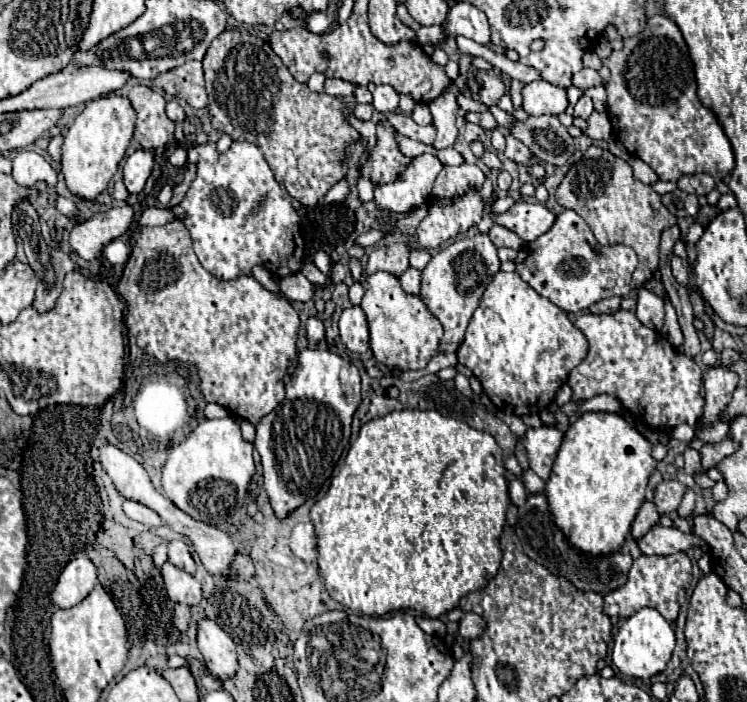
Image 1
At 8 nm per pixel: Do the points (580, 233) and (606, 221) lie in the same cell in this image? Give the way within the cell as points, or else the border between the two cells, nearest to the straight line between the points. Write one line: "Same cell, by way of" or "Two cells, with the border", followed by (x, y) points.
Two cells, with the border (567, 209), (574, 210), (576, 214), (579, 214), (584, 219), (584, 222), (590, 227), (590, 230), (592, 230), (600, 244), (623, 244)

